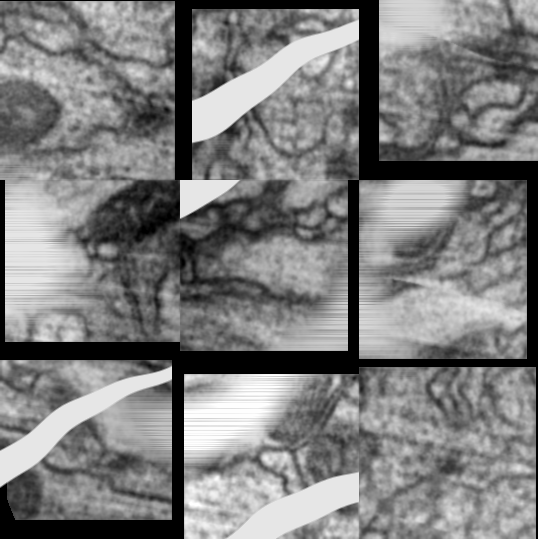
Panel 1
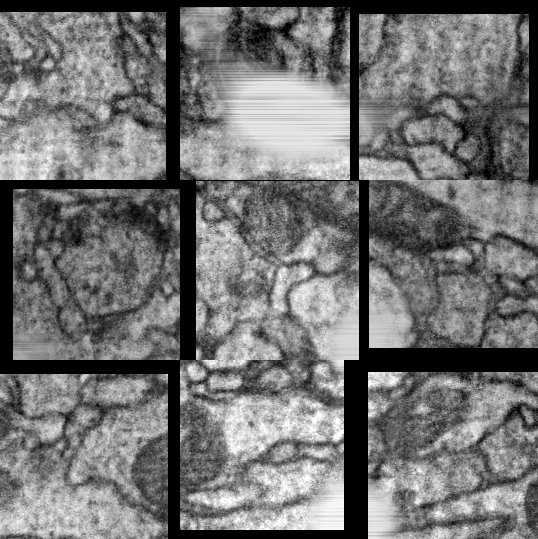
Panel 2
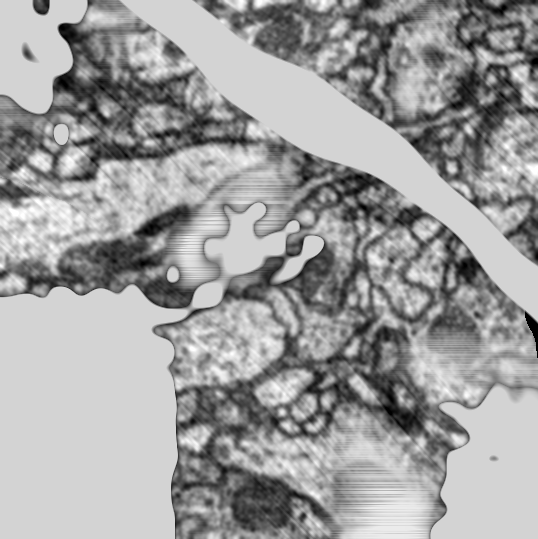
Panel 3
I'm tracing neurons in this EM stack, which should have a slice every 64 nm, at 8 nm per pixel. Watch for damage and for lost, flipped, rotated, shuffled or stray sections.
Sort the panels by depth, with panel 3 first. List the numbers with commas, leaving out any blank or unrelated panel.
3, 1, 2

